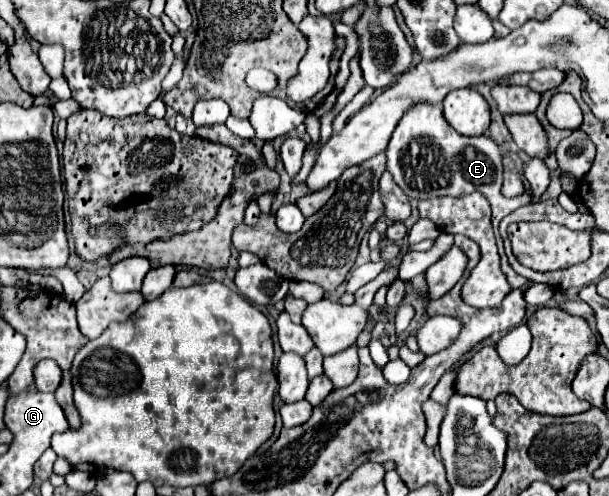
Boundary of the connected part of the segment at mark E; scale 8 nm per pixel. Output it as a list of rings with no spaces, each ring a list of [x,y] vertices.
[[[417,104],[413,106],[397,124],[393,138],[389,142],[387,148],[387,170],[391,172],[395,184],[399,184],[399,188],[403,188],[403,192],[407,194],[407,198],[435,198],[435,196],[457,196],[457,190],[461,188],[463,194],[469,194],[473,190],[479,190],[487,196],[487,200],[491,202],[493,208],[493,230],[497,240],[501,242],[499,234],[497,234],[497,226],[501,222],[503,216],[511,214],[513,210],[517,210],[519,206],[525,206],[531,202],[529,194],[521,194],[519,198],[503,198],[501,196],[501,184],[503,184],[503,168],[501,168],[501,152],[499,146],[489,138],[489,136],[463,136],[459,132],[455,132],[443,118],[443,106],[441,104]]]

